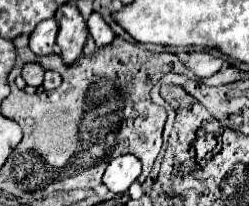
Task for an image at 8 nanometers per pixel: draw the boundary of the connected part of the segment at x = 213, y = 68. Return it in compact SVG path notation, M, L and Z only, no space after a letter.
M191 52L187 56L187 60L185 60L185 66L191 68L201 78L207 78L207 76L217 74L223 68L223 64L225 64L223 58L213 56L209 52Z

